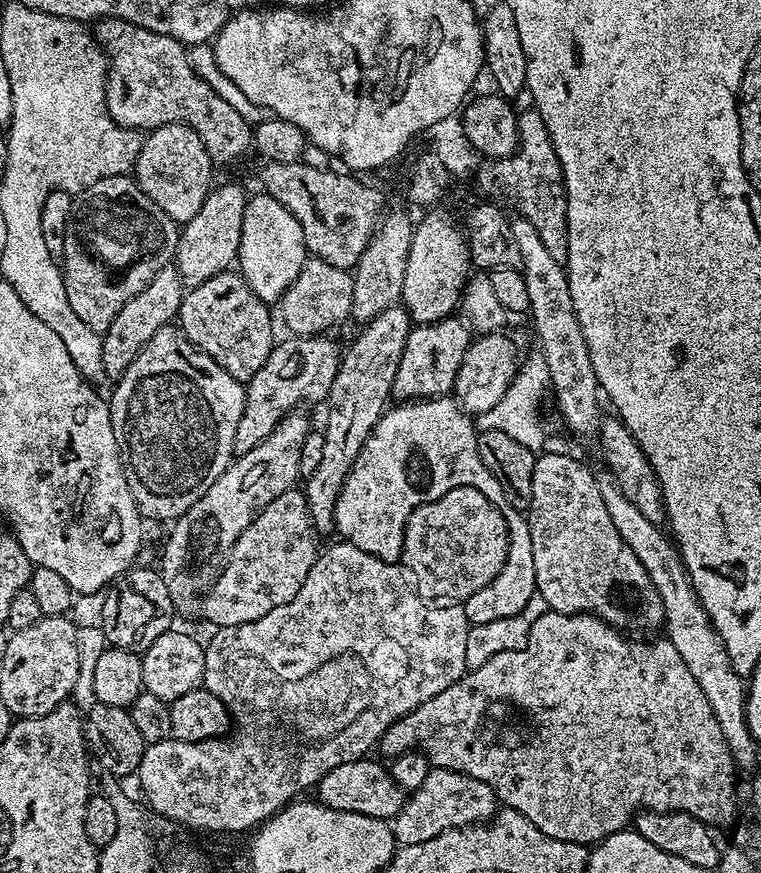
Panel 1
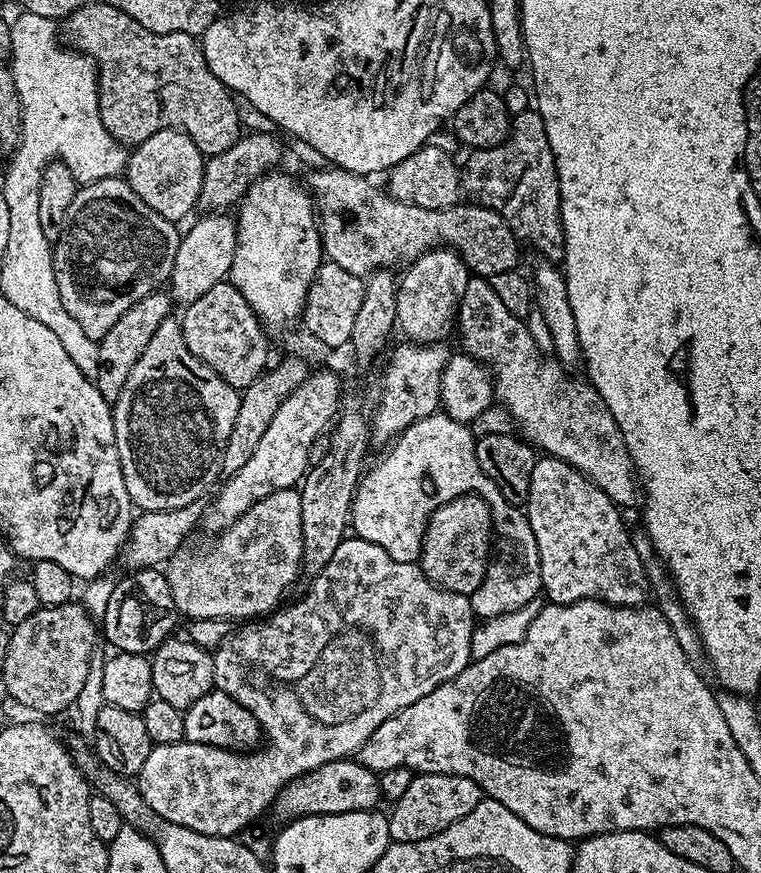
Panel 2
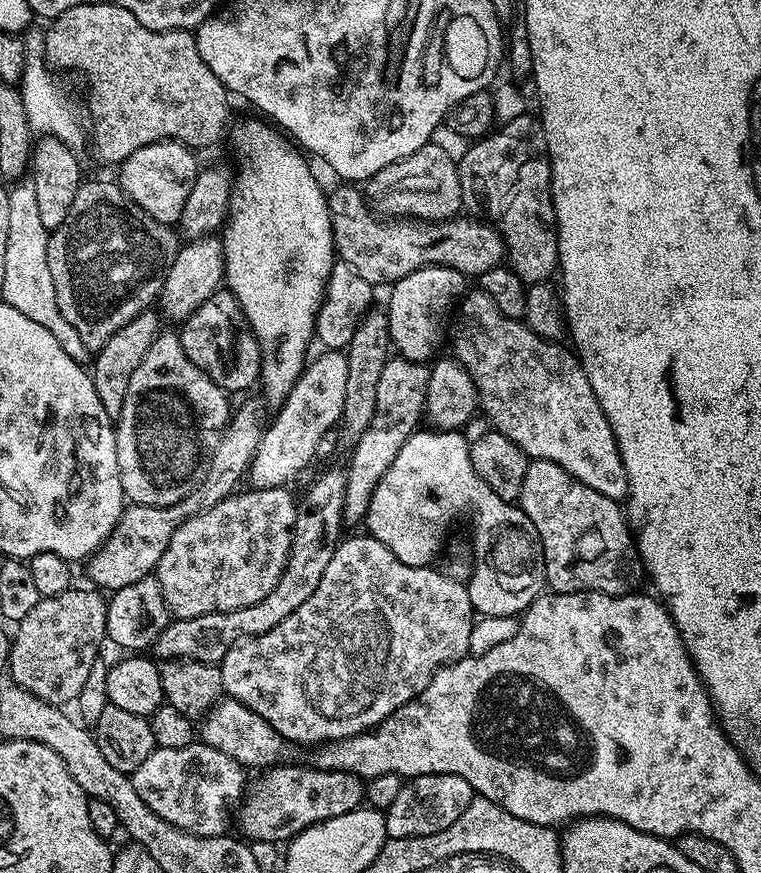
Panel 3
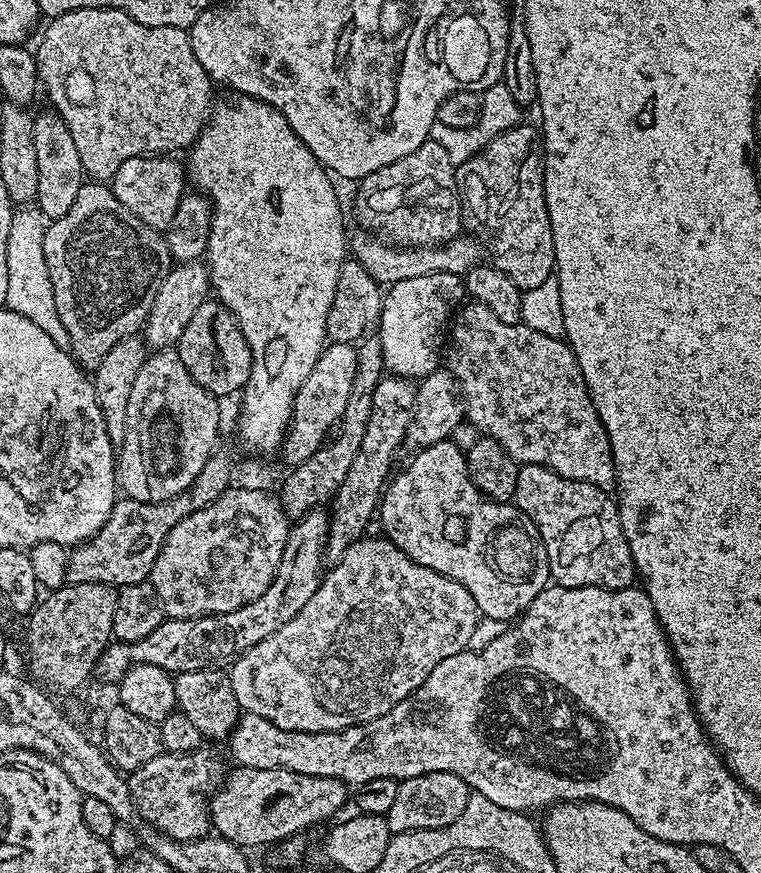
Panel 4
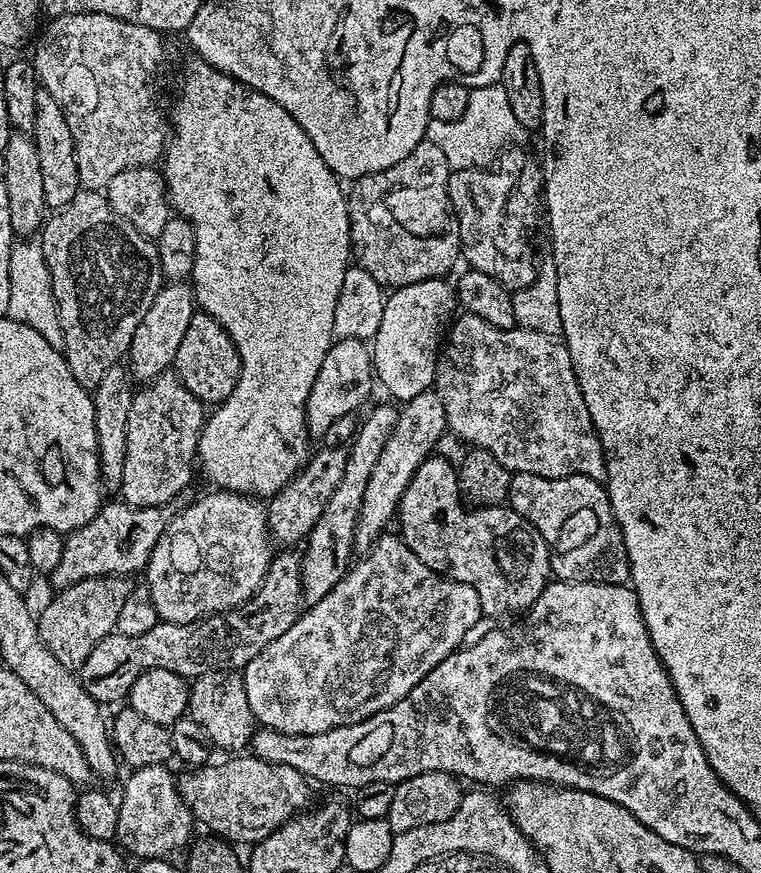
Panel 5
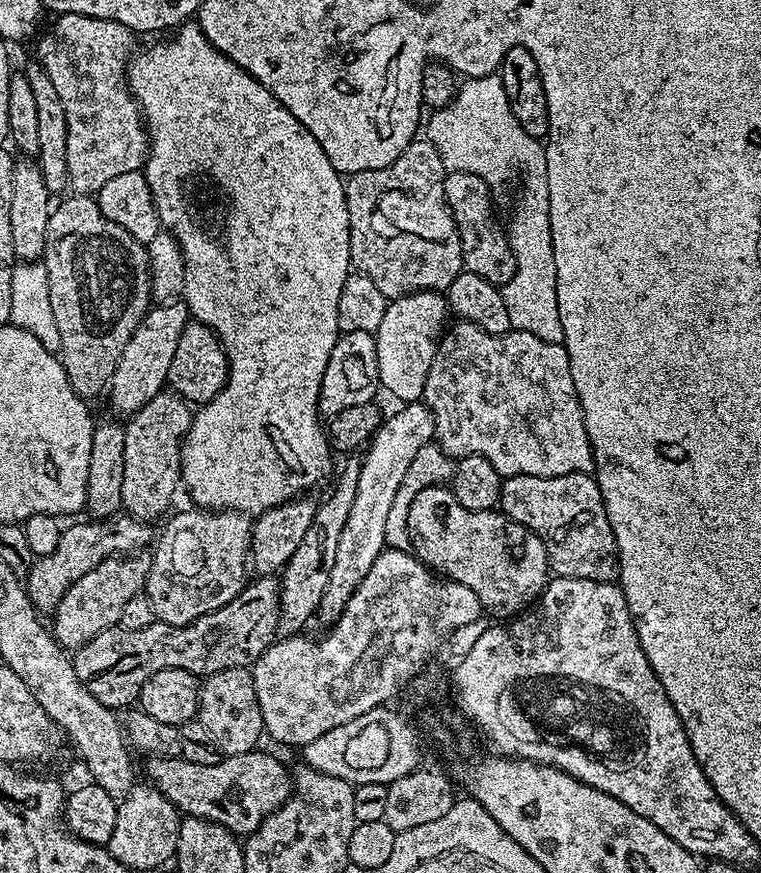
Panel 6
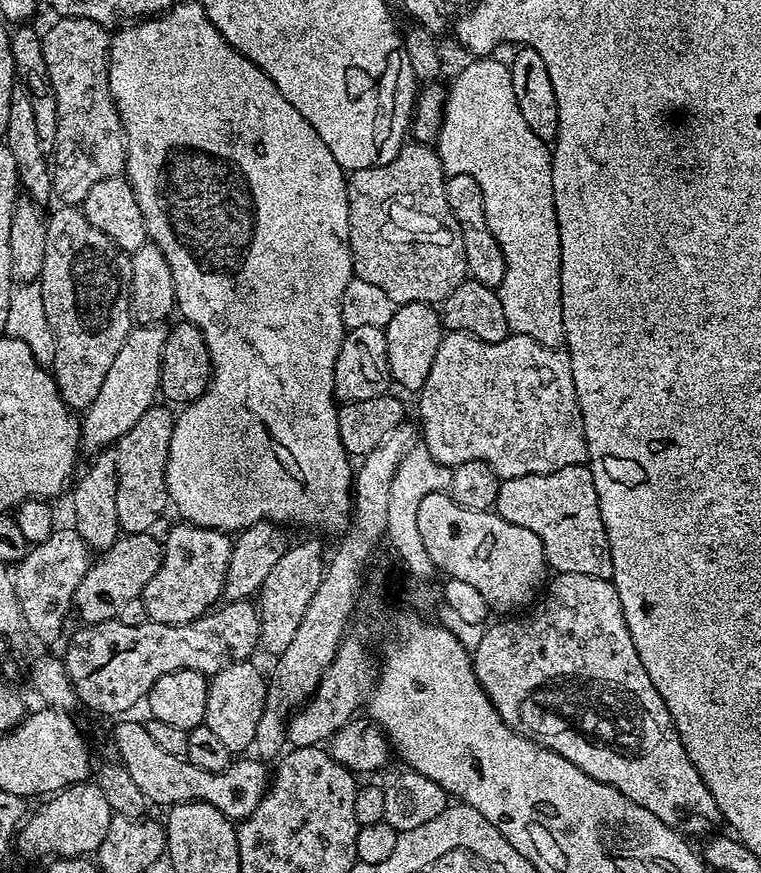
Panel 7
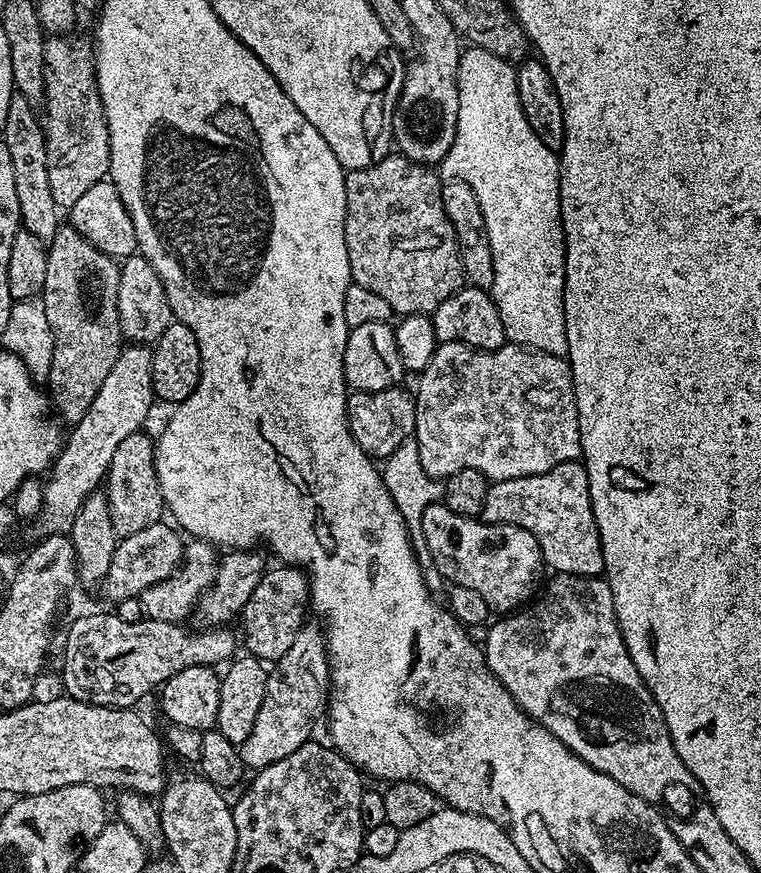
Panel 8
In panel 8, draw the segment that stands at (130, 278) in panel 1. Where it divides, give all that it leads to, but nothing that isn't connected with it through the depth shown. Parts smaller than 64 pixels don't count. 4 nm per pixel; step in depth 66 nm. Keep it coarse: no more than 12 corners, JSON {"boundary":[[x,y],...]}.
{"boundary":[[61,226],[42,299],[46,392],[82,422],[118,358],[120,264]]}

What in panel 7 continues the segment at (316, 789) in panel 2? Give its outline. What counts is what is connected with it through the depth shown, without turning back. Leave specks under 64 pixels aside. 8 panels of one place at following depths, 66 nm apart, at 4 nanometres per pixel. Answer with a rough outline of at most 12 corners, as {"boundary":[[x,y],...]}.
{"boundary":[[143,723],[113,730],[119,763],[153,805],[201,800],[239,822],[262,802],[270,768],[224,772],[162,750]]}

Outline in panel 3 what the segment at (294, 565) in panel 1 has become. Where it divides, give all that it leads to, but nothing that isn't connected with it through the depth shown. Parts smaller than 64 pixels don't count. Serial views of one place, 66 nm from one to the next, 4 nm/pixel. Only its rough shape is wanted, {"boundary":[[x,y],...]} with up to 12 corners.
{"boundary":[[252,488],[182,522],[155,578],[189,620],[254,606],[297,497]]}

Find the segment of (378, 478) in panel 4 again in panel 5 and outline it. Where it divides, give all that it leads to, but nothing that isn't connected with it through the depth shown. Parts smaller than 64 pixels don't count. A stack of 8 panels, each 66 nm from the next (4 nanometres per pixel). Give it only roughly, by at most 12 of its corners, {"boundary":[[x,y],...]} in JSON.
{"boundary":[[395,403],[359,421],[346,471],[300,557],[303,603],[348,572],[370,473],[396,425]]}

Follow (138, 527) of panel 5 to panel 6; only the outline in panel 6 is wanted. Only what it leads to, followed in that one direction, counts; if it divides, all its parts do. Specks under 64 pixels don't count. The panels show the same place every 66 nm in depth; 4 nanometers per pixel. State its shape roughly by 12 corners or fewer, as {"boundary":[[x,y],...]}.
{"boundary":[[127,514],[67,525],[33,559],[26,587],[37,612],[55,612],[82,574],[147,549],[145,521]]}

